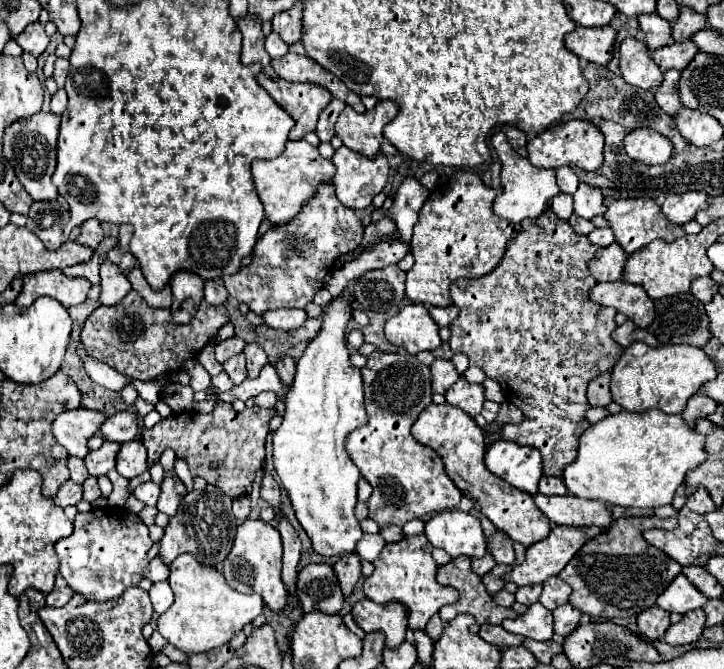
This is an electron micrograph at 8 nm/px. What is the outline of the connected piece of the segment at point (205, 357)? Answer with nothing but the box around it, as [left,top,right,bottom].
[196,342,222,376]

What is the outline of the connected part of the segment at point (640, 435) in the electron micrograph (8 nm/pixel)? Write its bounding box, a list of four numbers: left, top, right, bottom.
[562,408,706,508]

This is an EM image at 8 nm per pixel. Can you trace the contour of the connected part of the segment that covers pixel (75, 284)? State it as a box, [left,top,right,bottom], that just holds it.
[16,270,92,308]

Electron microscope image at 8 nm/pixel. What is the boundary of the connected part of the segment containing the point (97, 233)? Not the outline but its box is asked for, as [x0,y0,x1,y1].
[78,220,104,248]

